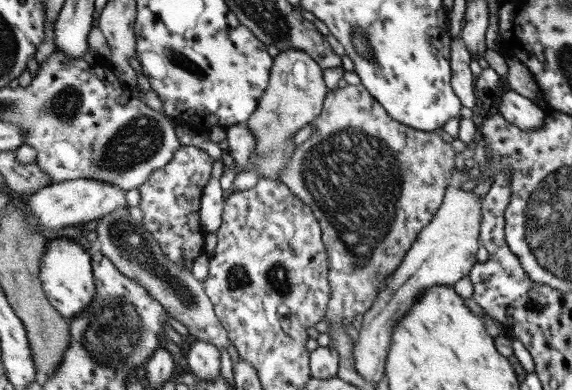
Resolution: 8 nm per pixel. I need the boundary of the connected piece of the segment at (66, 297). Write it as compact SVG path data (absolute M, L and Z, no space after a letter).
M53 238L48 242L42 265L42 282L50 303L68 320L88 312L97 299L96 278L92 276L92 255L78 242L67 238Z

